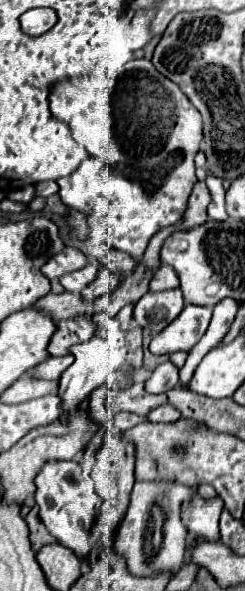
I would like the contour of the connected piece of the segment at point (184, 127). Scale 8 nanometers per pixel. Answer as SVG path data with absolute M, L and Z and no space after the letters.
M132 59L128 61L126 65L122 65L118 71L114 71L112 75L106 75L106 71L102 67L94 67L94 71L90 75L82 75L82 77L74 77L74 79L64 79L64 81L58 81L50 87L50 111L62 119L64 123L70 125L72 129L72 137L82 143L88 151L88 157L80 163L80 167L68 175L68 177L62 177L58 179L58 185L60 185L60 199L62 203L66 203L68 207L80 211L86 215L88 219L88 225L90 225L90 235L94 239L98 239L100 243L110 243L112 247L124 251L124 253L130 253L132 257L140 259L146 245L148 245L148 239L160 231L162 227L168 227L168 225L174 225L176 221L182 219L186 207L188 207L188 197L190 197L190 191L192 191L192 185L198 181L196 175L194 175L194 157L200 149L200 141L202 141L202 115L196 111L196 107L190 103L190 99L180 91L180 87L176 83L172 83L170 79L166 79L164 75L160 75L156 71L156 67L152 65L152 61L148 59Z

